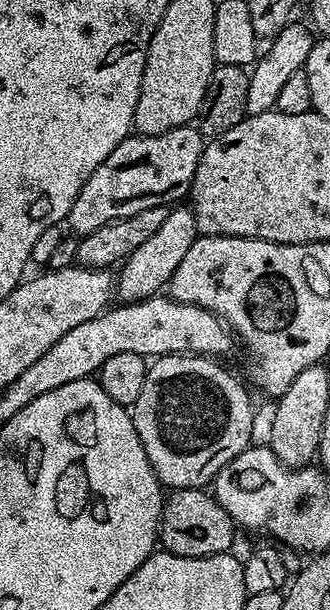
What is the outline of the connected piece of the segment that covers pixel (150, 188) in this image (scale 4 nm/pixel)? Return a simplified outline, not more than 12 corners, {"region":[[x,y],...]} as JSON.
{"region":[[195,126],[129,134],[82,185],[79,237],[189,194]]}

